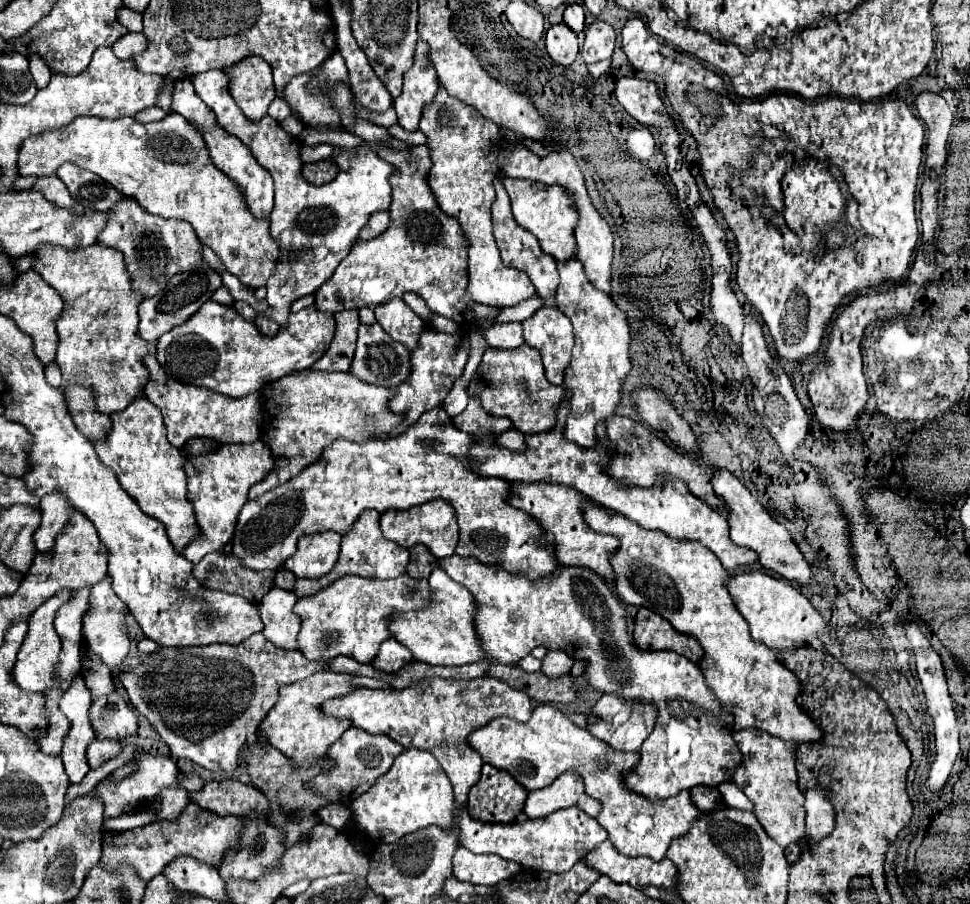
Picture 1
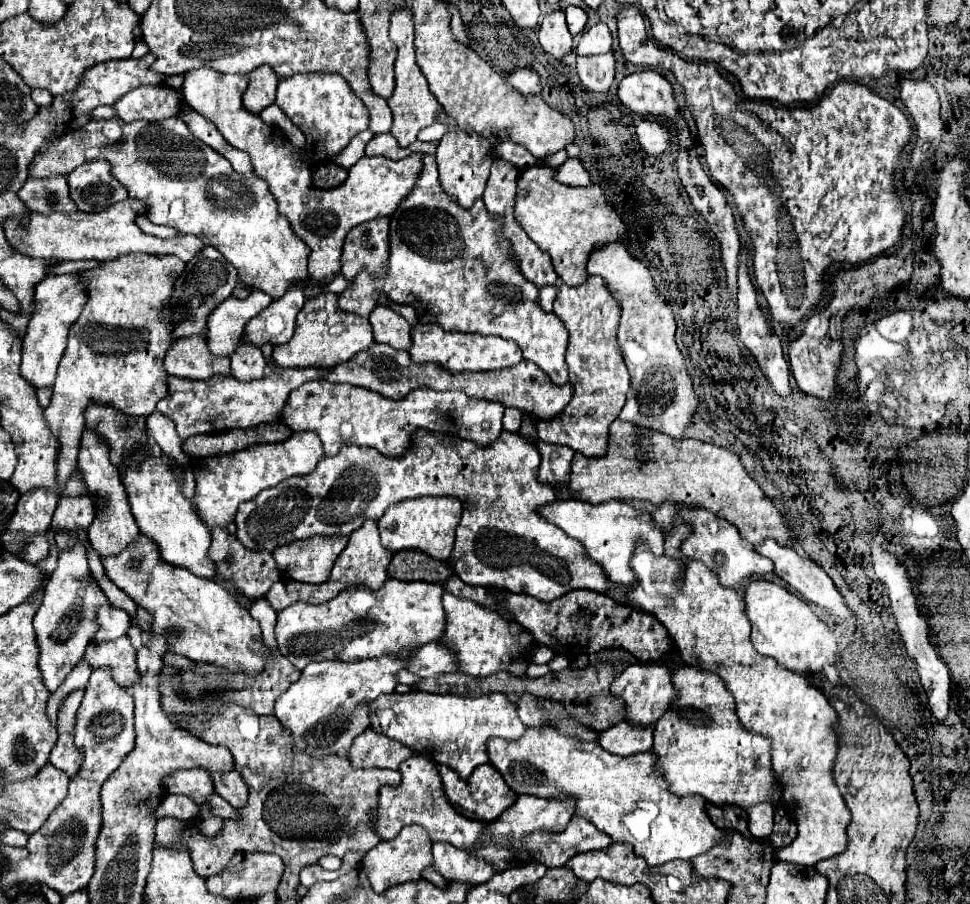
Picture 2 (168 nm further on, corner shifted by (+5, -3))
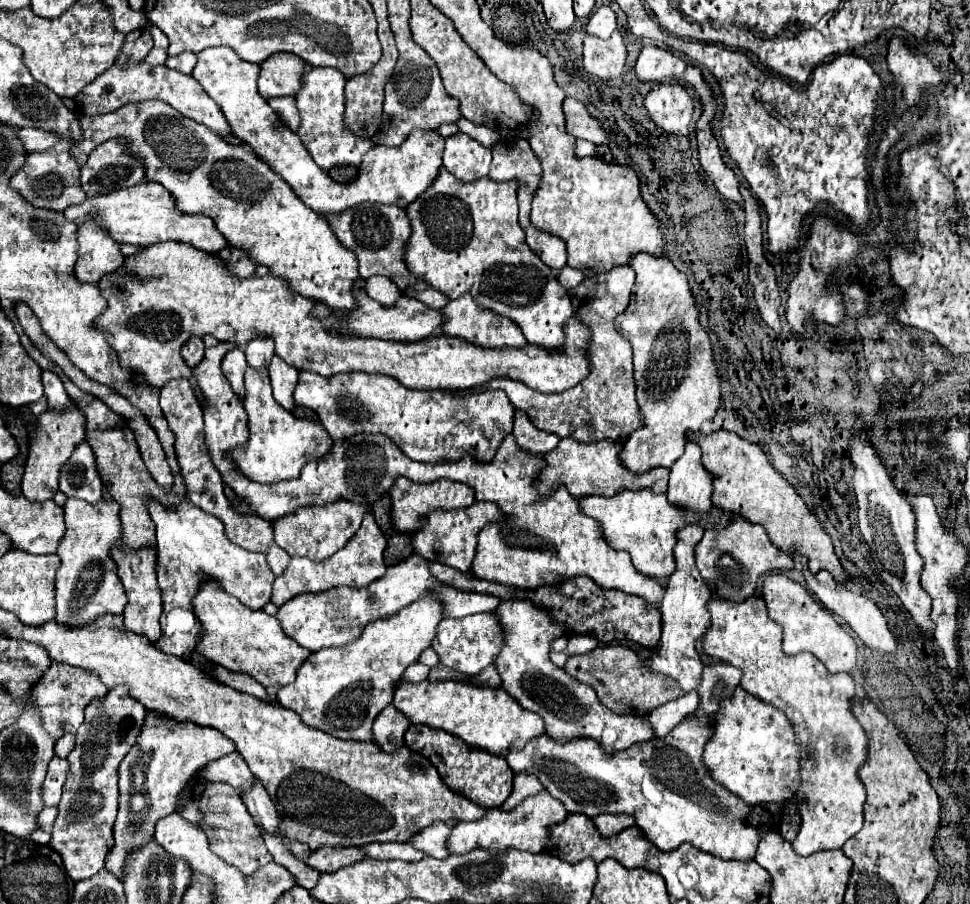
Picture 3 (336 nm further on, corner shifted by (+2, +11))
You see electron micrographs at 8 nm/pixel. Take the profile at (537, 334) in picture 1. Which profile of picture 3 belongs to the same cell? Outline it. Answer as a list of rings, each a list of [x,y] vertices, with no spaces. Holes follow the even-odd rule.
[[[440,167],[434,183],[406,207],[412,235],[404,247],[404,263],[416,279],[428,283],[450,301],[468,293],[482,309],[490,309],[512,319],[522,329],[530,345],[560,351],[566,339],[566,321],[574,313],[572,303],[568,299],[568,291],[564,291],[564,287],[556,281],[556,273],[548,269],[548,265],[544,265],[524,241],[524,231],[518,225],[516,187],[518,185],[514,181],[496,183],[488,177],[474,183],[462,183],[446,167]]]

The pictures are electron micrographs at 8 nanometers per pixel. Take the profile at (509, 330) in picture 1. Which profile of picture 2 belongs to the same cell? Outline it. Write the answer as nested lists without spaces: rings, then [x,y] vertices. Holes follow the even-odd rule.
[[[417,323],[411,331],[413,337],[413,347],[409,349],[413,361],[431,361],[439,363],[451,373],[459,371],[491,371],[491,369],[503,369],[503,367],[513,367],[519,361],[523,361],[519,347],[501,337],[493,335],[469,335],[469,333],[459,333],[459,331],[445,331],[443,327],[437,325],[421,325]]]

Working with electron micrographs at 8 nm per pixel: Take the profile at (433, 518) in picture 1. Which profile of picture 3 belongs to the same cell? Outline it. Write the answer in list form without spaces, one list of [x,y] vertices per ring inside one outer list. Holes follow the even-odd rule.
[[[400,477],[400,481],[396,481],[396,487],[390,489],[390,519],[396,531],[400,533],[416,533],[420,525],[424,525],[424,519],[436,511],[436,509],[464,509],[470,507],[474,503],[474,493],[472,487],[458,483],[458,481],[450,481],[450,479],[438,479],[434,483],[414,483],[406,477]]]

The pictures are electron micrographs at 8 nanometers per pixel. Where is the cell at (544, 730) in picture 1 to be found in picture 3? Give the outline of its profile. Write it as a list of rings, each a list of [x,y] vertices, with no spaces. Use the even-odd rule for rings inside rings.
[[[728,663],[704,667],[698,689],[700,709],[696,719],[684,719],[664,739],[636,743],[624,753],[608,753],[588,737],[570,739],[560,745],[542,733],[528,741],[522,751],[512,749],[506,761],[514,773],[534,773],[546,791],[560,799],[570,813],[596,817],[598,813],[626,813],[636,819],[640,831],[660,849],[672,851],[680,843],[690,843],[722,859],[752,861],[760,833],[746,823],[750,811],[740,797],[716,785],[700,763],[704,741],[710,737],[710,717],[718,703],[710,697],[712,685],[722,679],[732,689],[740,683],[740,671]]]

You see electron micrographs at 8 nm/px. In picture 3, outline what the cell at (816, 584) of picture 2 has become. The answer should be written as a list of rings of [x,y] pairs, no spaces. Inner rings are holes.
[[[794,553],[792,559],[794,559],[794,567],[802,571],[802,575],[804,575],[804,579],[806,579],[810,591],[820,599],[820,603],[822,603],[828,611],[840,615],[840,617],[854,629],[854,633],[862,639],[862,643],[866,643],[866,645],[870,645],[872,649],[882,651],[882,653],[894,653],[894,651],[896,651],[896,639],[892,637],[892,633],[890,633],[890,629],[888,629],[888,625],[886,625],[886,619],[884,619],[884,615],[880,613],[880,609],[876,607],[874,601],[870,601],[870,599],[864,597],[862,593],[850,591],[844,583],[836,581],[828,571],[810,573],[810,571],[808,571],[808,565],[806,565],[806,557],[800,557],[800,555]]]

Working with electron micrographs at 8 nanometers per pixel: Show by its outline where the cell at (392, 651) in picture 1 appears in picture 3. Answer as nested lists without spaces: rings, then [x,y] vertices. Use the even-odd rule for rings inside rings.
[[[478,613],[462,619],[442,619],[430,649],[438,653],[442,665],[466,677],[472,677],[494,661],[496,653],[500,651],[500,645],[502,645],[502,629],[496,617],[492,613]]]

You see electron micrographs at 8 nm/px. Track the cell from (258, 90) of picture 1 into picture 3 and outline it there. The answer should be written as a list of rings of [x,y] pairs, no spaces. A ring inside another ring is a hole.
[[[276,53],[260,63],[258,77],[258,93],[262,97],[280,97],[280,95],[296,95],[302,77],[300,57],[296,59],[292,53]]]

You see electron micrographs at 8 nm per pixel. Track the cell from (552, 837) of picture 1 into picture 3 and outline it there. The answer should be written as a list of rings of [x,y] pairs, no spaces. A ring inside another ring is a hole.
[[[600,813],[592,821],[594,821],[594,827],[598,829],[598,833],[602,837],[612,837],[612,835],[624,831],[626,827],[634,825],[634,817],[628,817],[628,815],[610,815],[610,813]]]

